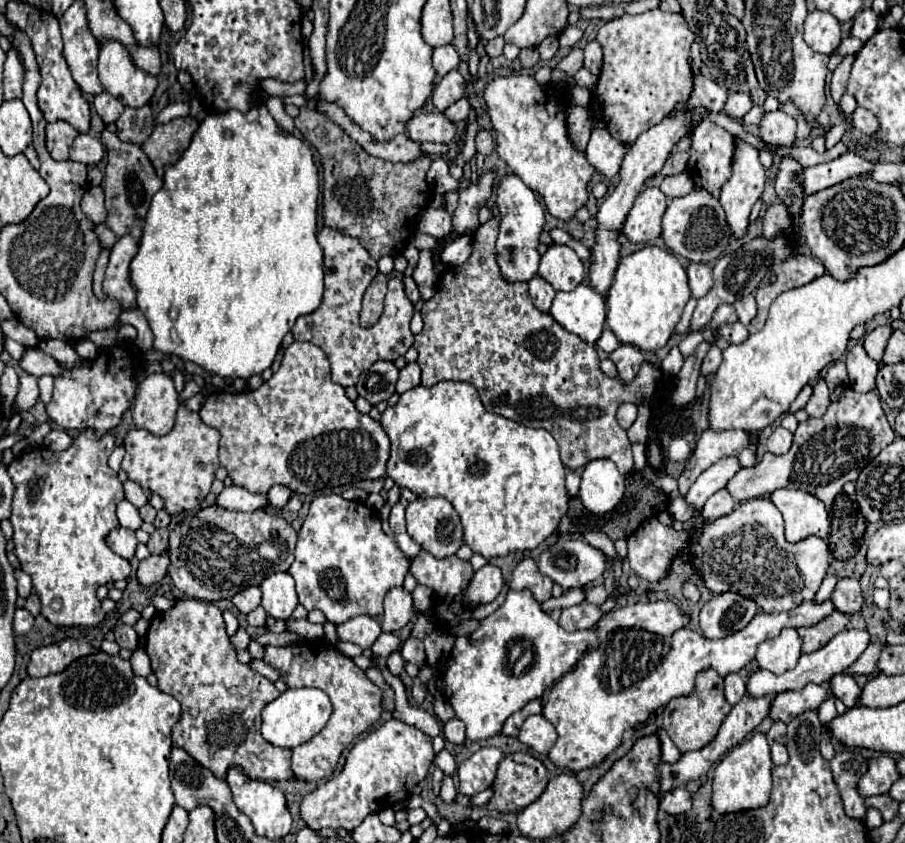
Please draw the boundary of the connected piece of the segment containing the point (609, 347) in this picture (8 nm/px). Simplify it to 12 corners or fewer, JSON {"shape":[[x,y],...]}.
{"shape":[[605,326],[597,346],[611,354],[617,348],[615,334]]}

